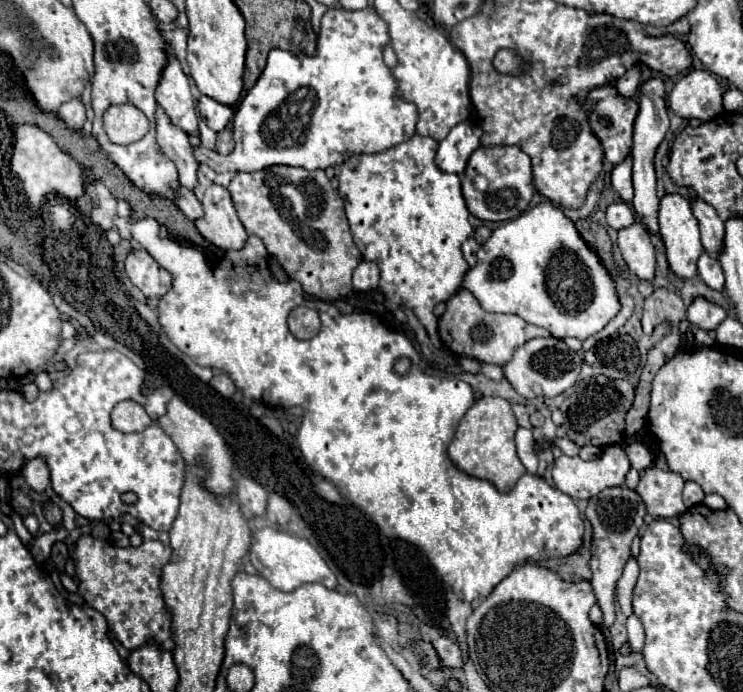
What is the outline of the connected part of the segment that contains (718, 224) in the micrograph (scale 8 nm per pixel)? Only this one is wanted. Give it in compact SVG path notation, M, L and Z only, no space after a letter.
M701 198L691 200L691 210L695 218L699 220L701 228L701 242L707 250L709 256L717 258L721 244L723 244L723 234L725 234L725 222L717 216L715 208L711 204L705 204Z

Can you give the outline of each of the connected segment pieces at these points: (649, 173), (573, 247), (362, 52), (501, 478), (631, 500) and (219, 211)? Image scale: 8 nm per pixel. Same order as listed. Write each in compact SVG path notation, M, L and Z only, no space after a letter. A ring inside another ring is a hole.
M651 78L641 84L639 88L639 114L635 120L635 130L633 130L633 186L635 186L635 198L633 198L633 208L647 228L649 234L659 236L659 196L657 196L657 176L655 176L655 152L659 144L663 142L665 134L669 130L669 116L667 116L667 102L665 102L665 84L661 78Z
M549 200L529 208L519 218L509 220L497 226L489 240L477 252L477 266L473 266L465 278L461 288L473 292L479 300L481 308L487 312L503 312L517 314L529 324L547 328L555 338L577 338L587 340L591 334L601 332L621 310L621 302L617 296L615 276L603 266L599 254L583 240L575 222L567 218L561 208L553 206ZM583 270L587 270L589 280L583 280Z
M373 6L363 10L329 8L321 18L315 54L293 54L287 50L271 50L267 66L257 84L247 92L234 114L232 123L235 147L231 154L221 156L201 144L193 148L199 164L211 166L215 172L255 172L275 164L301 166L307 170L325 170L343 164L351 154L385 152L403 144L417 132L417 106L397 96L397 80L383 62L383 48L389 44L389 26Z
M483 396L461 418L455 430L455 438L449 444L449 458L463 472L477 478L485 478L491 484L495 484L499 490L507 492L513 488L517 478L525 474L525 466L521 464L515 450L517 428L519 428L517 418L511 410L511 404L505 398Z
M625 486L605 488L599 492L599 496L593 496L589 500L585 516L593 526L593 544L591 544L591 560L589 560L593 572L591 584L605 616L603 624L611 626L615 620L615 586L617 580L621 578L625 562L631 556L631 542L639 534L639 528L643 526L645 504L635 490L629 490Z
M211 184L203 194L203 218L195 220L197 232L221 250L239 250L247 242L247 232L237 216L231 192L221 184Z

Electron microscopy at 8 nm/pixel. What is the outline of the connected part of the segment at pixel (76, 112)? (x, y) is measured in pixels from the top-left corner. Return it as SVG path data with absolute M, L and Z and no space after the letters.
M73 98L73 100L69 100L69 102L65 102L61 108L59 108L59 112L57 112L57 116L61 118L61 120L65 120L65 124L69 126L69 128L81 128L83 126L83 122L85 122L85 104L83 104L83 100L81 98Z

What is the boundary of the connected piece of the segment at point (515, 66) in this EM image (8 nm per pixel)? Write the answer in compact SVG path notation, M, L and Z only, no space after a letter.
M499 50L493 64L499 72L505 72L505 74L519 74L521 70L521 60L513 50Z

